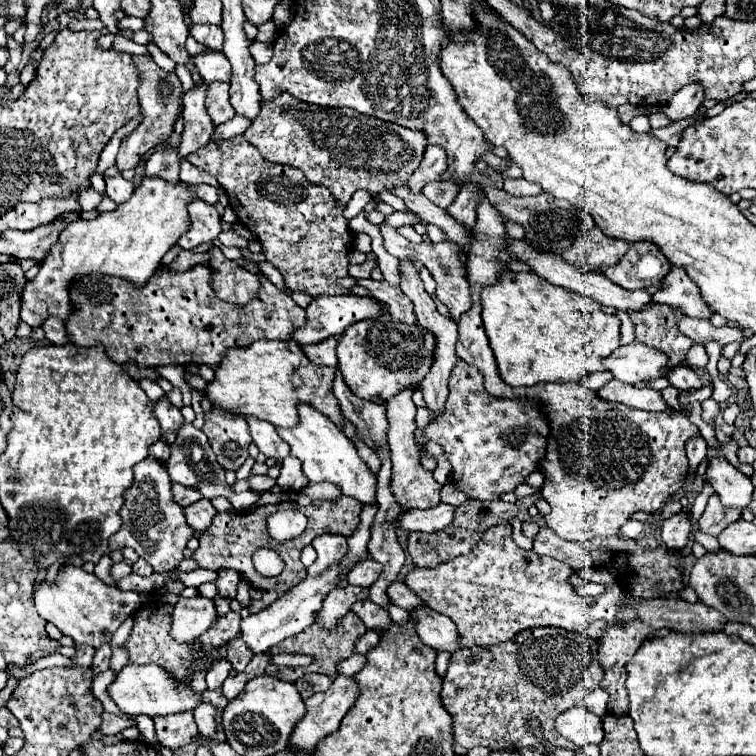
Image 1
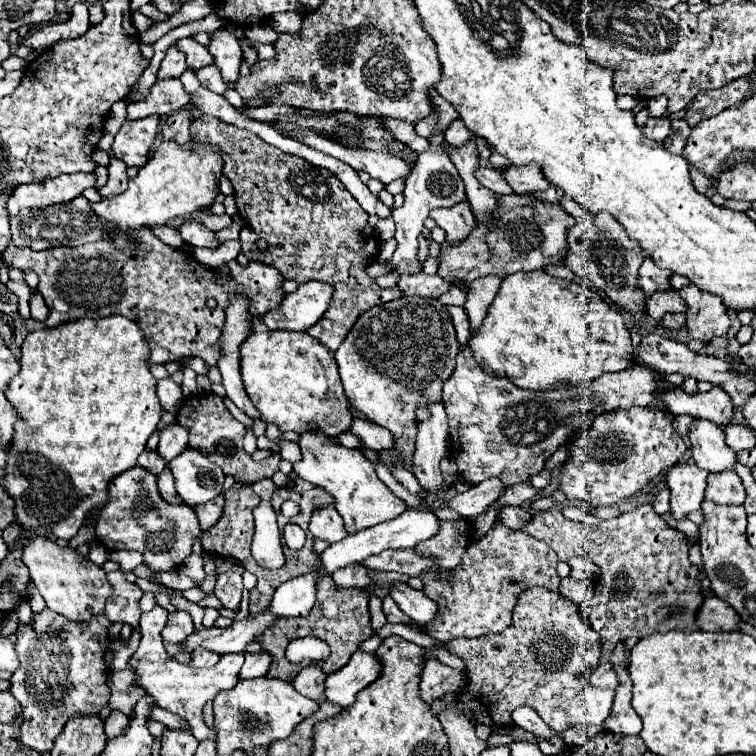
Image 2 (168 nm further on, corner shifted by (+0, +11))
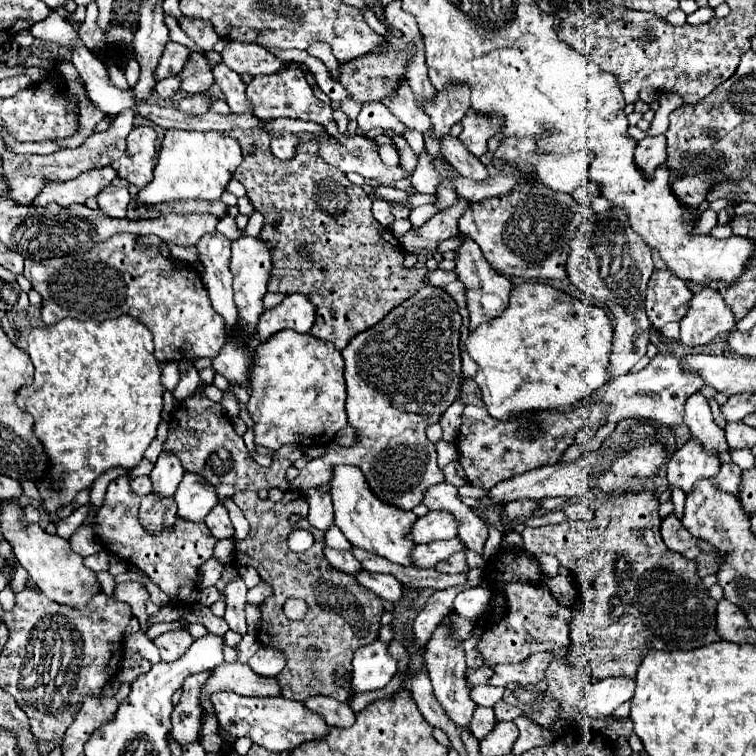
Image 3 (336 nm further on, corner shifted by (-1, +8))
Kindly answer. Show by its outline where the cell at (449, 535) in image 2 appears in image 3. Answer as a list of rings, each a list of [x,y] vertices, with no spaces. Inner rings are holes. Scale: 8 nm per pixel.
[[[455,553],[449,559],[445,559],[443,563],[437,563],[435,569],[439,573],[465,573],[465,571],[469,571],[467,557],[465,557],[465,553]]]

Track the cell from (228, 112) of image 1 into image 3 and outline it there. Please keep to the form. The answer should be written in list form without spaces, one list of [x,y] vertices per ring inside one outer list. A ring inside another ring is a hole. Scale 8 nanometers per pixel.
[[[197,51],[189,53],[189,59],[187,59],[183,71],[179,73],[179,77],[181,77],[181,89],[185,93],[191,93],[191,95],[193,93],[205,93],[213,85],[211,65]]]

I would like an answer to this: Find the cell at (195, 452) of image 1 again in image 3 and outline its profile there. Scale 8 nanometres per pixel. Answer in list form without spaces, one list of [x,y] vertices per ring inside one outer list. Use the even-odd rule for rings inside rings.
[[[185,473],[175,493],[175,503],[179,507],[179,519],[201,523],[205,521],[205,515],[213,509],[213,505],[219,503],[219,499],[215,489],[207,485],[205,479],[195,473]]]

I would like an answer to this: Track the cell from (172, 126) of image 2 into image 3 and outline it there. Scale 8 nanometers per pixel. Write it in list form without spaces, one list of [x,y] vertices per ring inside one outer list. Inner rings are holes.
[[[189,95],[179,101],[179,109],[187,113],[205,113],[213,101],[215,99],[207,95]]]

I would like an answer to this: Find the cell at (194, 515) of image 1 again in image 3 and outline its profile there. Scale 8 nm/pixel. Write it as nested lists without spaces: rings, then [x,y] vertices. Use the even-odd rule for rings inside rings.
[[[217,503],[211,509],[211,513],[205,517],[205,523],[209,525],[215,539],[231,539],[233,537],[233,525],[231,525],[231,519],[229,519],[225,505]]]

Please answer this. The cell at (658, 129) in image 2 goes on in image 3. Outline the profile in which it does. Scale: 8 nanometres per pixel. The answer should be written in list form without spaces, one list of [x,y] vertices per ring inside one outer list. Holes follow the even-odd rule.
[[[657,135],[641,139],[637,143],[635,163],[637,167],[641,167],[641,171],[645,171],[645,175],[653,175],[653,171],[661,167],[661,163],[665,163],[665,137]]]

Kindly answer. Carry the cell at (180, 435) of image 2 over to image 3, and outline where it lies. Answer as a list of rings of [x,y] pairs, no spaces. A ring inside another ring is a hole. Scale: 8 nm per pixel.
[[[159,455],[153,471],[151,471],[151,483],[153,483],[153,495],[159,499],[173,497],[177,491],[177,485],[181,483],[185,471],[181,467],[181,461],[175,455]]]

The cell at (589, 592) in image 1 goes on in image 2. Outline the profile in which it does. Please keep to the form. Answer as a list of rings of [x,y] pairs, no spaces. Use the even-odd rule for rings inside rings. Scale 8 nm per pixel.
[[[562,578],[560,582],[560,594],[576,604],[588,602],[594,596],[594,584],[588,580],[576,580],[576,578]]]

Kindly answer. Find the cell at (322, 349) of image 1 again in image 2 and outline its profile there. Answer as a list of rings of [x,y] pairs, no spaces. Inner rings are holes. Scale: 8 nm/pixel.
[[[198,114],[190,126],[190,136],[192,144],[220,146],[220,156],[224,158],[222,174],[234,186],[238,214],[268,242],[266,252],[254,252],[250,256],[272,264],[286,280],[296,280],[298,284],[322,280],[334,286],[328,312],[308,330],[312,338],[336,352],[364,310],[400,298],[396,286],[382,290],[366,276],[364,268],[376,258],[380,240],[368,226],[368,214],[352,200],[352,194],[332,172],[286,154],[260,140],[256,134],[226,124],[216,116]],[[370,246],[374,246],[372,254]]]

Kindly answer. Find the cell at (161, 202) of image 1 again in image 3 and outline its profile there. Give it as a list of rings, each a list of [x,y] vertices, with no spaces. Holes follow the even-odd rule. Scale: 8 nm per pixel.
[[[167,129],[153,181],[139,191],[139,205],[169,203],[181,199],[219,199],[231,181],[233,171],[239,167],[243,155],[237,139],[221,131],[179,131]]]

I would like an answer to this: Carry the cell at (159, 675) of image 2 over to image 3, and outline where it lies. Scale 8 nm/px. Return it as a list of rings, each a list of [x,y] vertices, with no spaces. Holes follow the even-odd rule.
[[[221,663],[215,667],[213,675],[207,679],[201,695],[209,697],[217,691],[233,691],[245,697],[277,697],[281,687],[275,677],[263,677],[251,671],[249,665],[241,663]]]

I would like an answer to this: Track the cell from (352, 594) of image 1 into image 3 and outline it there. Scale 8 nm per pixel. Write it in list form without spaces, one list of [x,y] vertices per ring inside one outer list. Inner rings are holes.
[[[325,547],[325,557],[327,557],[327,561],[329,561],[335,569],[339,569],[339,571],[343,571],[343,573],[355,575],[355,573],[361,569],[359,561],[351,555],[351,551],[337,551],[337,549]]]

